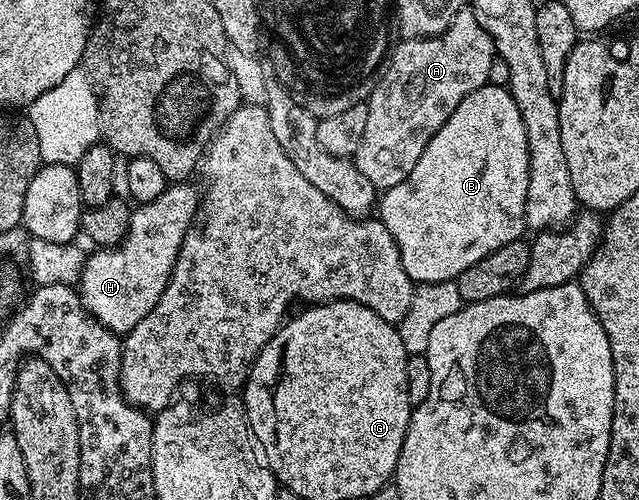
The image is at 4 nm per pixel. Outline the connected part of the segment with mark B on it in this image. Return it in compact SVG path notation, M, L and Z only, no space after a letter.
M488 85L469 93L469 97L465 97L465 101L461 101L461 105L457 105L457 109L453 109L449 121L445 121L445 125L441 125L441 129L437 129L437 133L433 133L433 137L425 145L425 153L421 153L421 161L417 161L417 165L413 165L413 173L409 173L409 177L405 177L405 181L401 181L401 185L393 185L382 192L377 203L377 218L393 235L393 239L400 249L401 265L415 285L449 282L458 279L461 273L465 273L465 269L469 269L469 265L477 265L477 261L481 261L481 257L501 249L501 245L509 245L513 241L524 238L527 227L525 201L528 193L529 141L525 135L525 121L521 121L521 109L517 109L517 101L513 101L507 87Z

